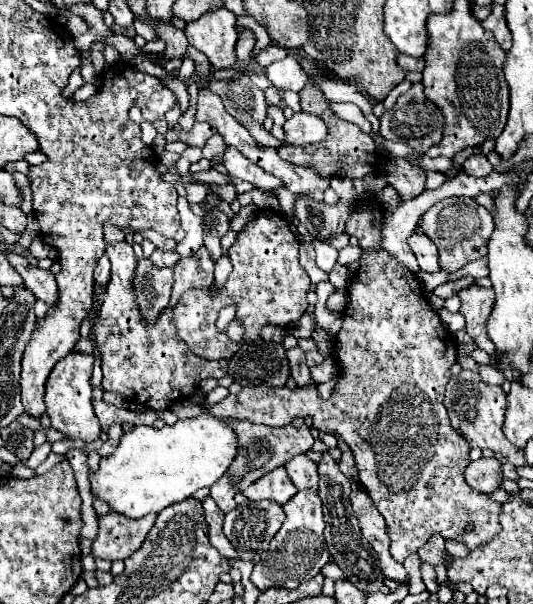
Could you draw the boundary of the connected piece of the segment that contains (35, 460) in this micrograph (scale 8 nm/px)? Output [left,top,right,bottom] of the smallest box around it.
[20,442,51,469]

